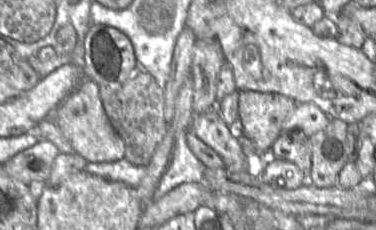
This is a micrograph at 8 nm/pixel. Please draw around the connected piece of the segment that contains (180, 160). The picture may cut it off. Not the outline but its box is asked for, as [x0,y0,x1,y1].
[152,133,206,201]

